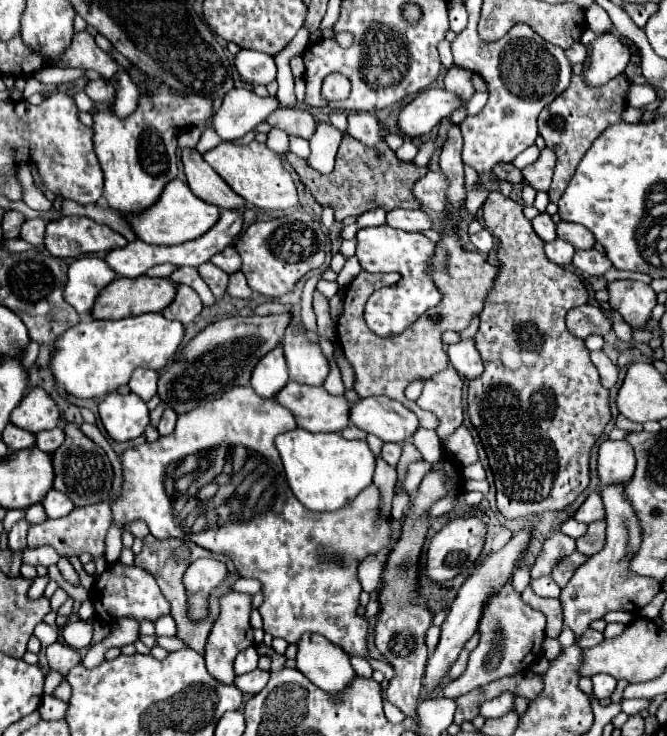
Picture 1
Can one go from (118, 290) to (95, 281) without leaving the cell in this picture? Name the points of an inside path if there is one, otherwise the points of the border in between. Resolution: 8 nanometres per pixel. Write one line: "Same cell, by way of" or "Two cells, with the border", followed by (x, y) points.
Two cells, with the border (91, 316), (91, 311), (93, 311), (101, 291), (115, 281), (118, 276)

